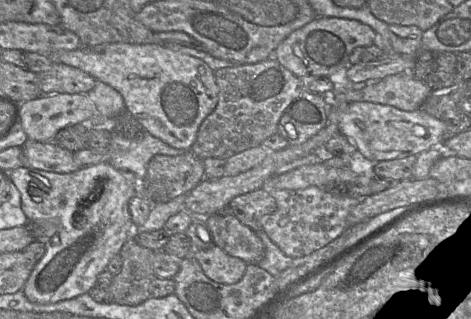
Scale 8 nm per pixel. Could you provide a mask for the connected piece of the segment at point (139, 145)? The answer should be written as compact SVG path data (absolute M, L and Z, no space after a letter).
M148 132L136 139L115 136L111 133L112 158L109 163L118 170L135 174L139 182L146 174L148 164L155 155L177 156L185 152L176 149Z

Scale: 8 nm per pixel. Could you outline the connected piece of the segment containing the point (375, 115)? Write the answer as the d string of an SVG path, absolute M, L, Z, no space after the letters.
M372 102L339 105L341 107L339 132L354 143L359 154L373 162L417 156L421 152L441 146L445 141L446 124L424 109L404 111Z

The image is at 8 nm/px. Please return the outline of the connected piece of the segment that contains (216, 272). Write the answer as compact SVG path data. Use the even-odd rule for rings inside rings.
M216 245L195 250L193 256L201 265L205 275L221 284L239 282L243 278L248 265L241 258L229 255Z

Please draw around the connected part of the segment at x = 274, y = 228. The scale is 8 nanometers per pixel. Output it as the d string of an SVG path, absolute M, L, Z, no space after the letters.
M317 186L271 190L270 193L277 208L272 214L262 217L262 230L284 254L292 258L308 255L340 236L349 227L348 214L360 202L360 199L337 196L328 188Z

